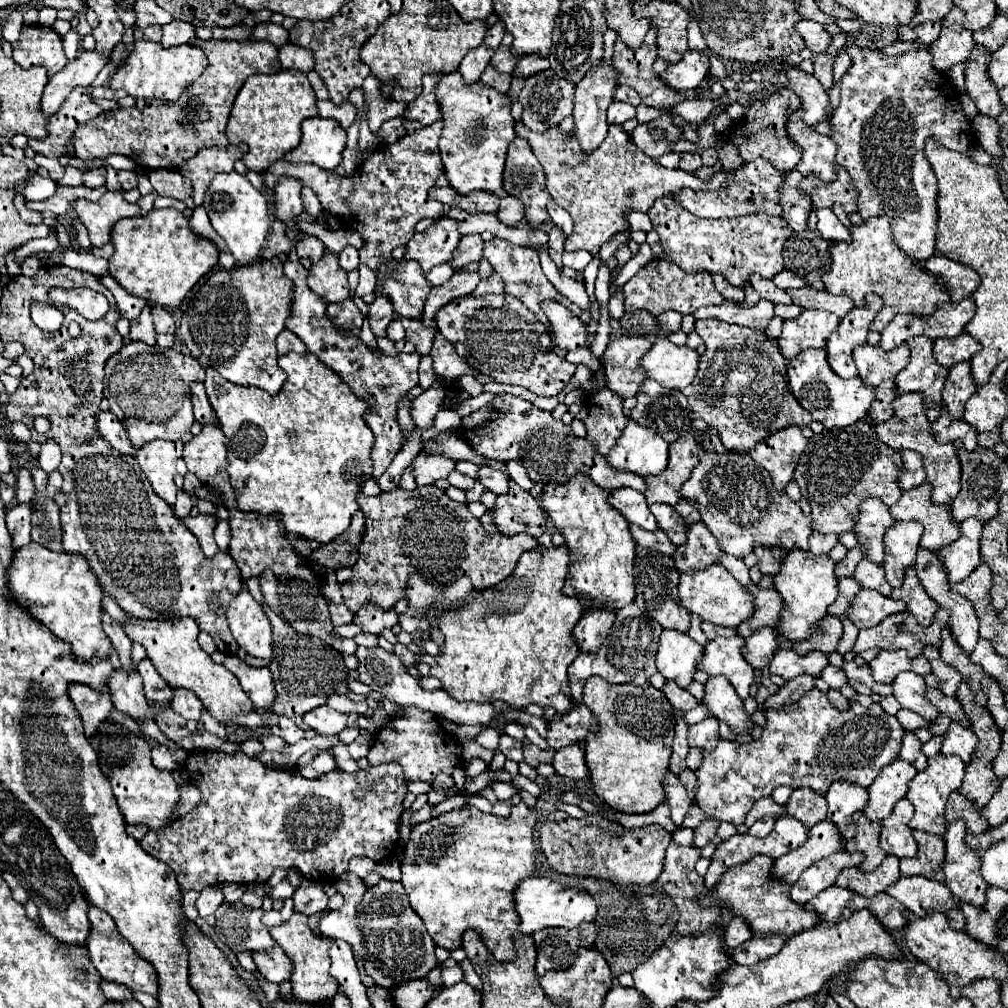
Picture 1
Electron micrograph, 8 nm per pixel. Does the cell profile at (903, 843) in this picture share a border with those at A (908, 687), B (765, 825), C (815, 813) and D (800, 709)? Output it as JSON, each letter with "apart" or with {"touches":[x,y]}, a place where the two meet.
{"A":"apart","B":"apart","C":"apart","D":"apart"}

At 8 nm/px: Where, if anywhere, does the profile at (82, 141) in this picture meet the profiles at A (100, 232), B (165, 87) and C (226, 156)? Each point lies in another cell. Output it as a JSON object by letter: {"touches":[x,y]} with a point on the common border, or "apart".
{"A":"apart","B":{"touches":[189,83]},"C":{"touches":[200,150]}}

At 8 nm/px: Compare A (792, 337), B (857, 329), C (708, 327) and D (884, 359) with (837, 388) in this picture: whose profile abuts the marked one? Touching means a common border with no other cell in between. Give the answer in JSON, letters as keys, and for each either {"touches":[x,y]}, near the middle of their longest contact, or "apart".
{"A":{"touches":[804,350]},"B":{"touches":[833,370]},"C":{"touches":[794,396]},"D":{"touches":[868,387]}}

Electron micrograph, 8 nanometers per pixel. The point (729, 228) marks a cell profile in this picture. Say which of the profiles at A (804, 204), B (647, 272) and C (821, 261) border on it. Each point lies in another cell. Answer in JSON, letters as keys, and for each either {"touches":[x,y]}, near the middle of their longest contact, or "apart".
{"A":{"touches":[788,223]},"B":{"touches":[686,270]},"C":{"touches":[783,249]}}

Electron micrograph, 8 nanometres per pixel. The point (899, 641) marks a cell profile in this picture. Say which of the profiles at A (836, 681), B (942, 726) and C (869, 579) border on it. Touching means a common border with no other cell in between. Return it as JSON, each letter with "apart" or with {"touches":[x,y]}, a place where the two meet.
{"A":"apart","B":"apart","C":"apart"}

